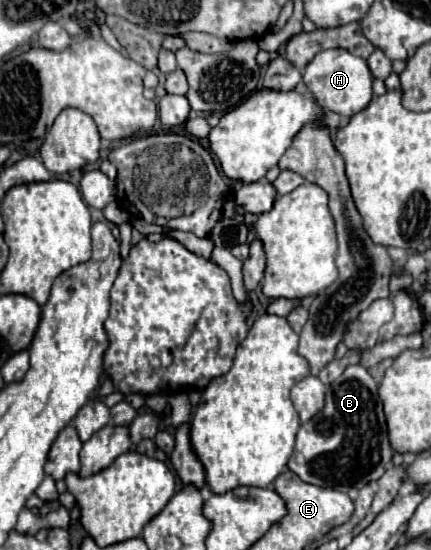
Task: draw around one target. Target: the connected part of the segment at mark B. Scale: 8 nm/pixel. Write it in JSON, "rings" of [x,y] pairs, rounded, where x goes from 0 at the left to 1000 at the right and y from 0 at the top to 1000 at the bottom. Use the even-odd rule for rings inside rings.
{"rings":[[[840,662],[807,665],[794,684],[766,698],[756,713],[756,738],[724,764],[696,775],[687,789],[687,822],[701,825],[701,833],[673,833],[668,851],[691,862],[696,873],[729,884],[775,891],[789,891],[798,884],[840,887],[854,876],[877,873],[896,858],[896,844],[900,836],[910,836],[910,811],[900,811],[900,782],[886,749],[886,731],[877,724],[877,702]]]}

